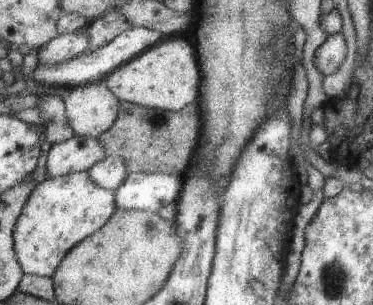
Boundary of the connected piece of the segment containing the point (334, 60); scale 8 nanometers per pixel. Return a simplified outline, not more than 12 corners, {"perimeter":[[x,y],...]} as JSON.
{"perimeter":[[342,31],[316,52],[325,76],[346,61],[350,46]]}

